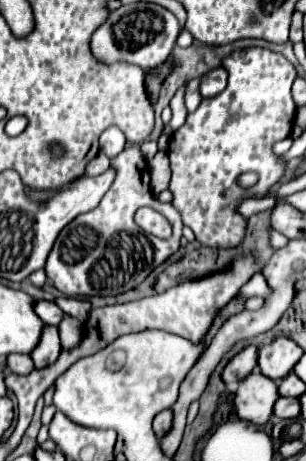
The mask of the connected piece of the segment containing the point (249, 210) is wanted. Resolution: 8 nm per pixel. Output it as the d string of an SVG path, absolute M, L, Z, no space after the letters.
M248 198L248 200L244 200L244 202L240 202L240 204L238 204L236 212L238 212L238 214L242 214L244 218L250 218L250 216L254 216L254 214L258 214L258 212L272 210L272 206L274 206L274 204L276 204L276 200L274 200L274 198L262 198L262 200Z

